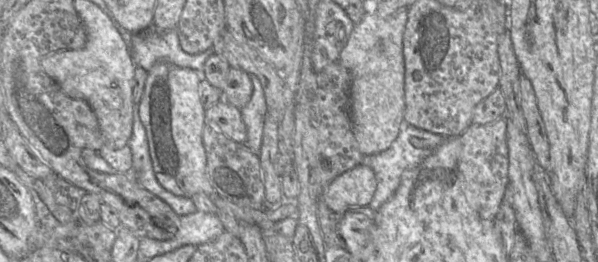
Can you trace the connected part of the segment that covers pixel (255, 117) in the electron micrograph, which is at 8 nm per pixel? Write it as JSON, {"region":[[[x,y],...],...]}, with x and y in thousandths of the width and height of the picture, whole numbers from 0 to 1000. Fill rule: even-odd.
{"region":[[[418,286],[418,294],[423,321],[421,366],[411,405],[401,416],[401,427],[413,496],[410,550],[431,595],[438,553],[446,397],[433,302],[426,286]]]}

